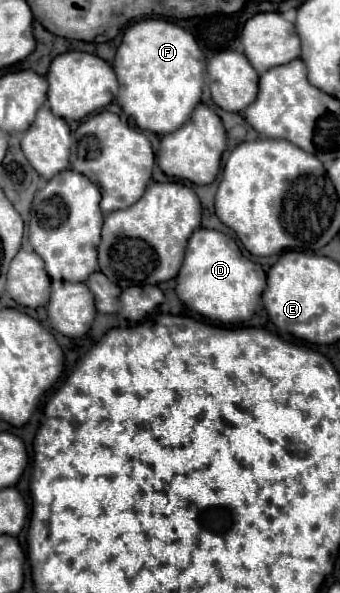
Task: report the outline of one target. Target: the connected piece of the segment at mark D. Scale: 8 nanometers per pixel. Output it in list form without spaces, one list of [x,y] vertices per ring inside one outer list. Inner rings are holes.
[[[198,228],[190,236],[182,268],[176,276],[176,294],[190,310],[222,324],[244,322],[252,318],[264,288],[266,274],[262,266],[248,260],[232,238],[206,228]]]

